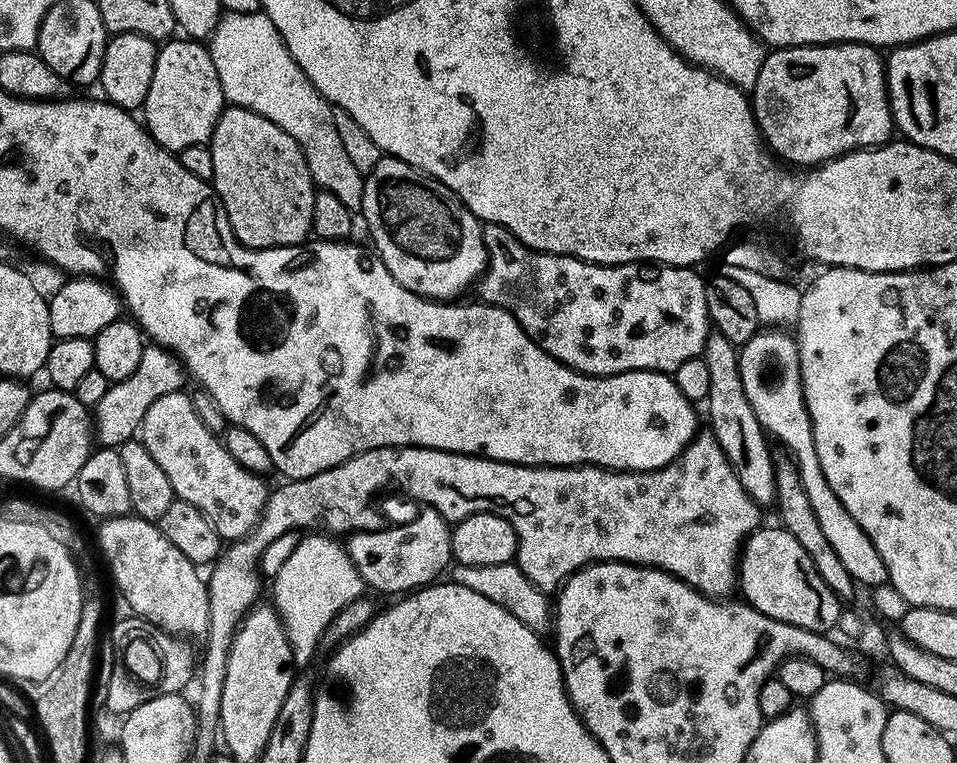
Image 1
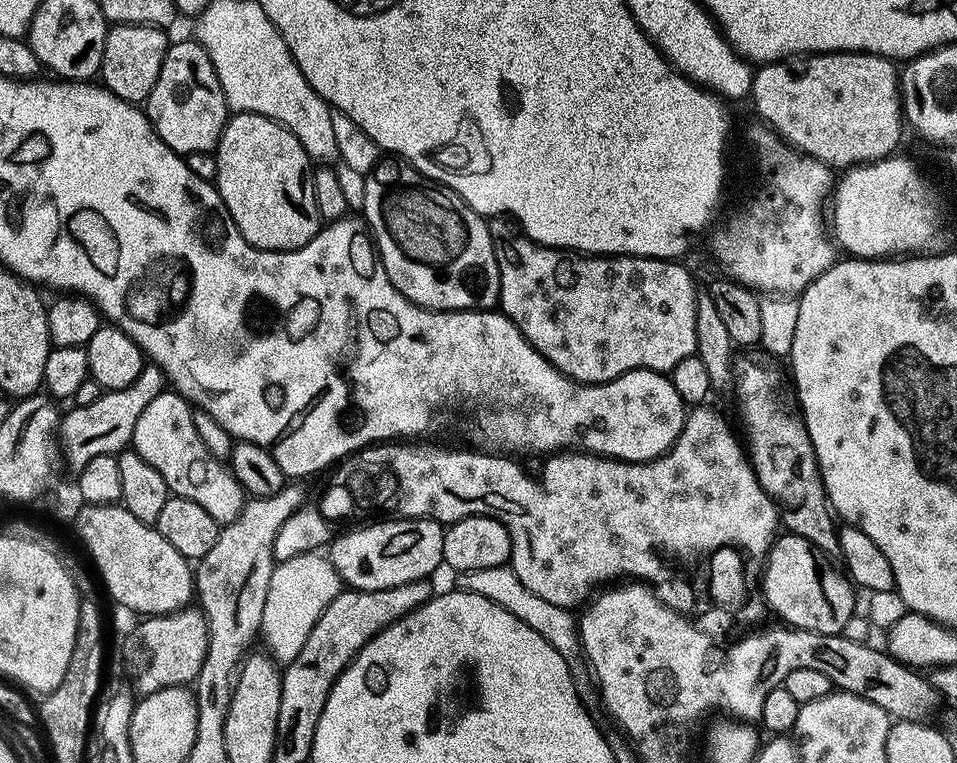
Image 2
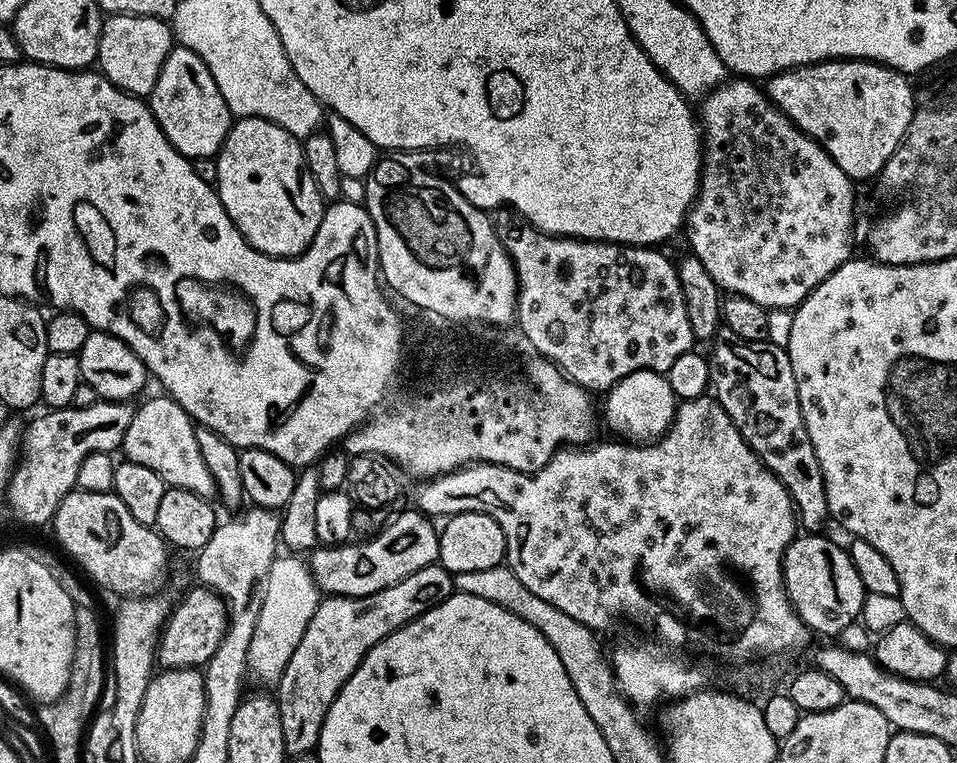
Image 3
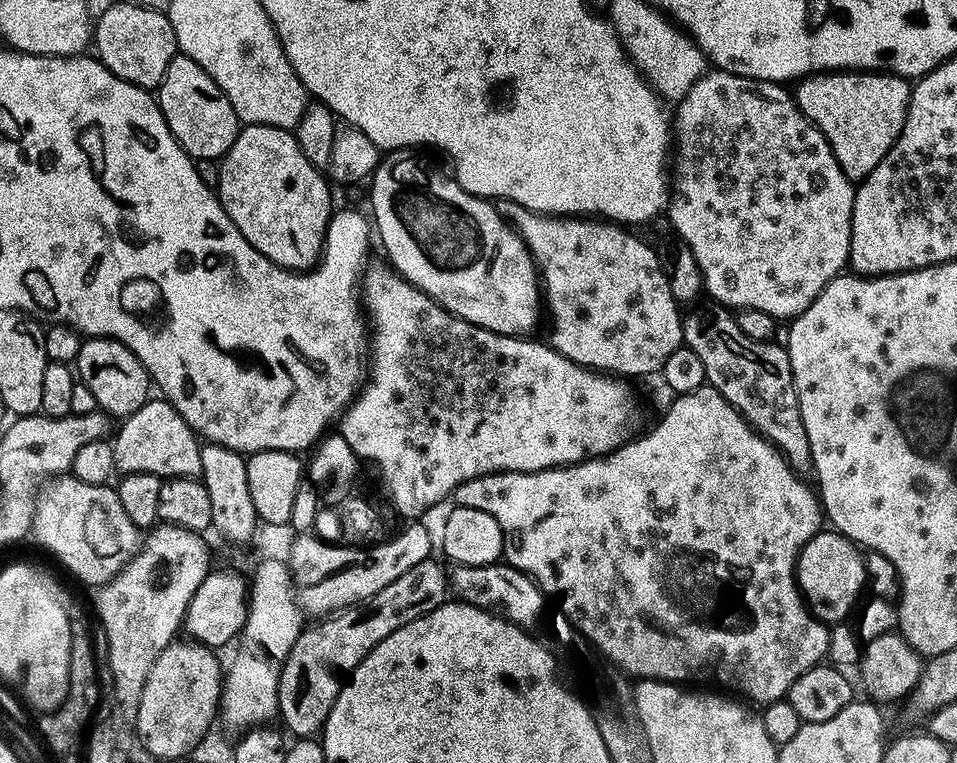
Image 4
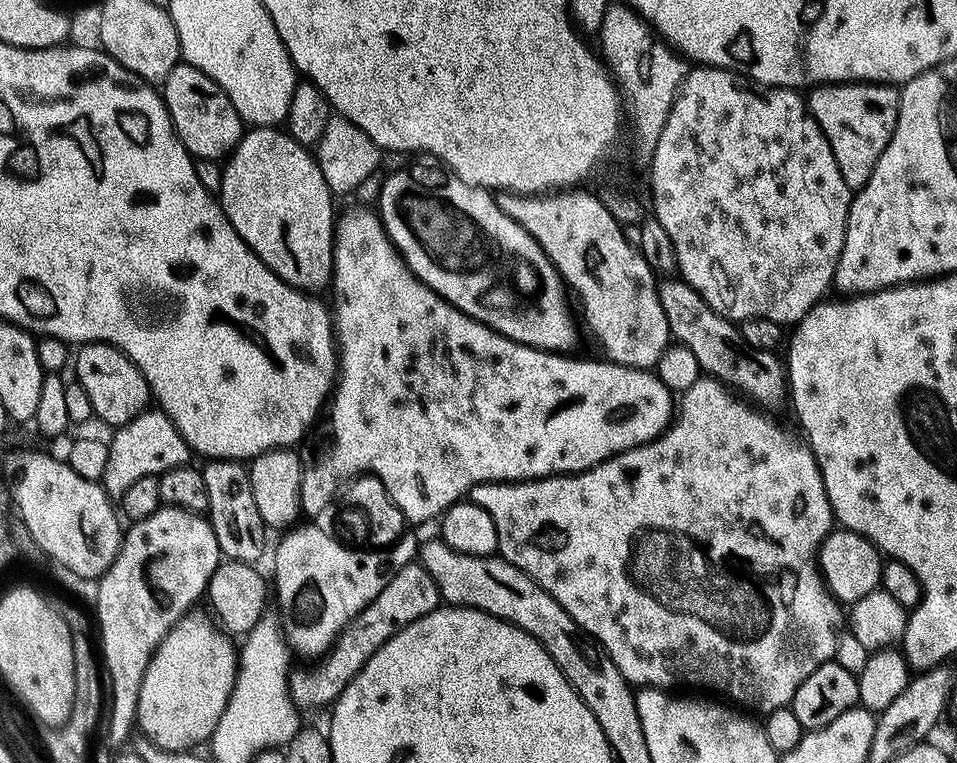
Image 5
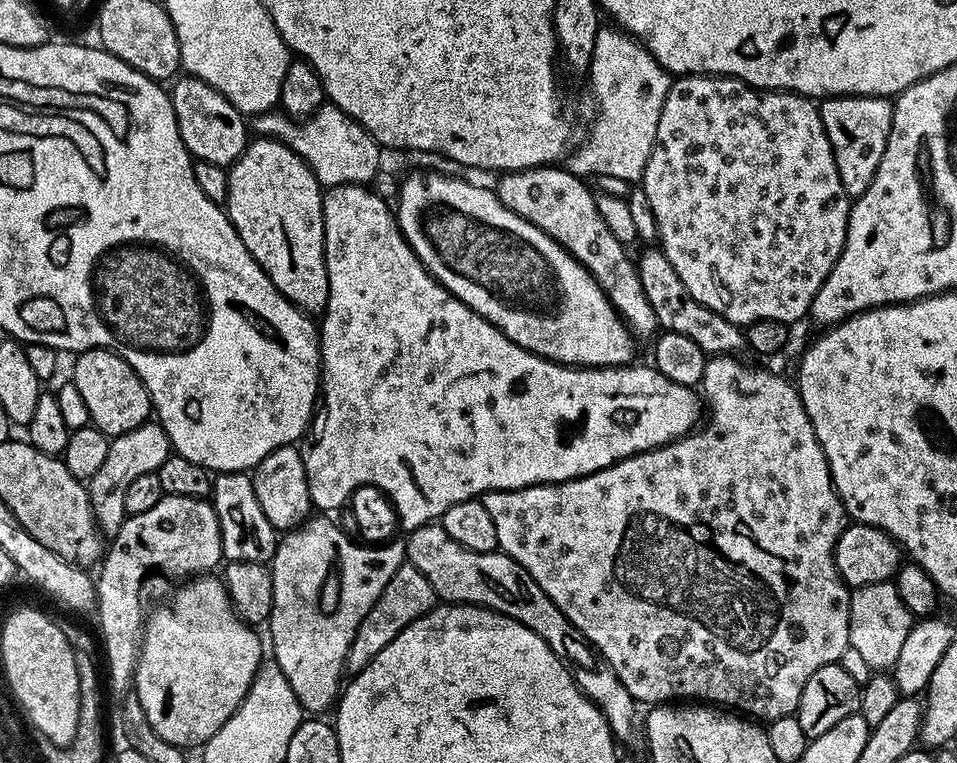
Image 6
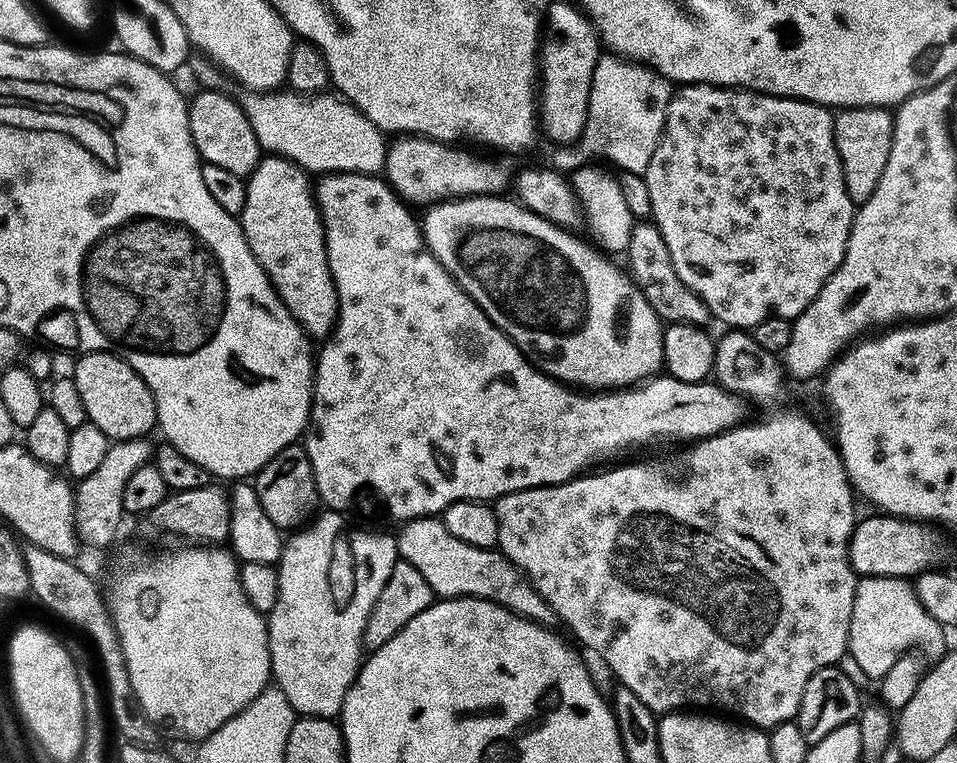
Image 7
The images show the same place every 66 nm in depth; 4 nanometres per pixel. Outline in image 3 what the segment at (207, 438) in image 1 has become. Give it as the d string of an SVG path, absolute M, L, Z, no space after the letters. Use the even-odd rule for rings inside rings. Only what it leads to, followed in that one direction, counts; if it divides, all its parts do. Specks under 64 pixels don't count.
M159 395L136 408L134 418L126 429L122 445L123 459L154 470L154 474L158 474L158 478L162 478L169 488L192 490L199 496L215 497L214 478L210 478L210 470L206 470L202 450L198 450L196 424L171 396Z

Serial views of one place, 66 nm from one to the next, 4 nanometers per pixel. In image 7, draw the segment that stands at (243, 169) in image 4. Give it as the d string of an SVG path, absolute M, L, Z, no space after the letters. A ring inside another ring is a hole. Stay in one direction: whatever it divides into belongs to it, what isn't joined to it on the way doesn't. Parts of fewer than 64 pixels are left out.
M265 155L246 177L238 219L254 258L305 334L310 338L331 336L340 303L328 265L324 221L320 219L309 173L284 156Z

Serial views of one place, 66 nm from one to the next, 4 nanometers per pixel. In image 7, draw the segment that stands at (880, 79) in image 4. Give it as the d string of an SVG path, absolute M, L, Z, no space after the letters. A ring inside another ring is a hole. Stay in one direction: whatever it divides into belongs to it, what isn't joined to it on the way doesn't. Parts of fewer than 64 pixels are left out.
M845 108L835 113L834 142L842 162L842 174L846 182L846 194L853 205L859 206L874 194L882 170L886 170L886 158L892 145L893 113L887 108Z

